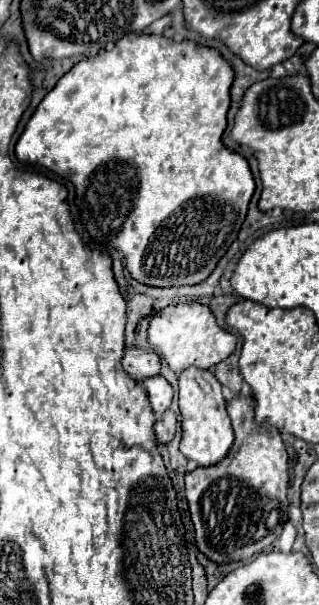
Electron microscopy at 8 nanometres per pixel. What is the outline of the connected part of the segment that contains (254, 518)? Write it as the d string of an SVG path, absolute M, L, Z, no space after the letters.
M234 395L228 403L228 415L234 429L234 443L228 455L210 467L198 467L186 473L186 499L196 529L198 549L216 563L248 561L274 543L288 517L286 487L290 481L288 455L280 431L254 421L252 395Z

